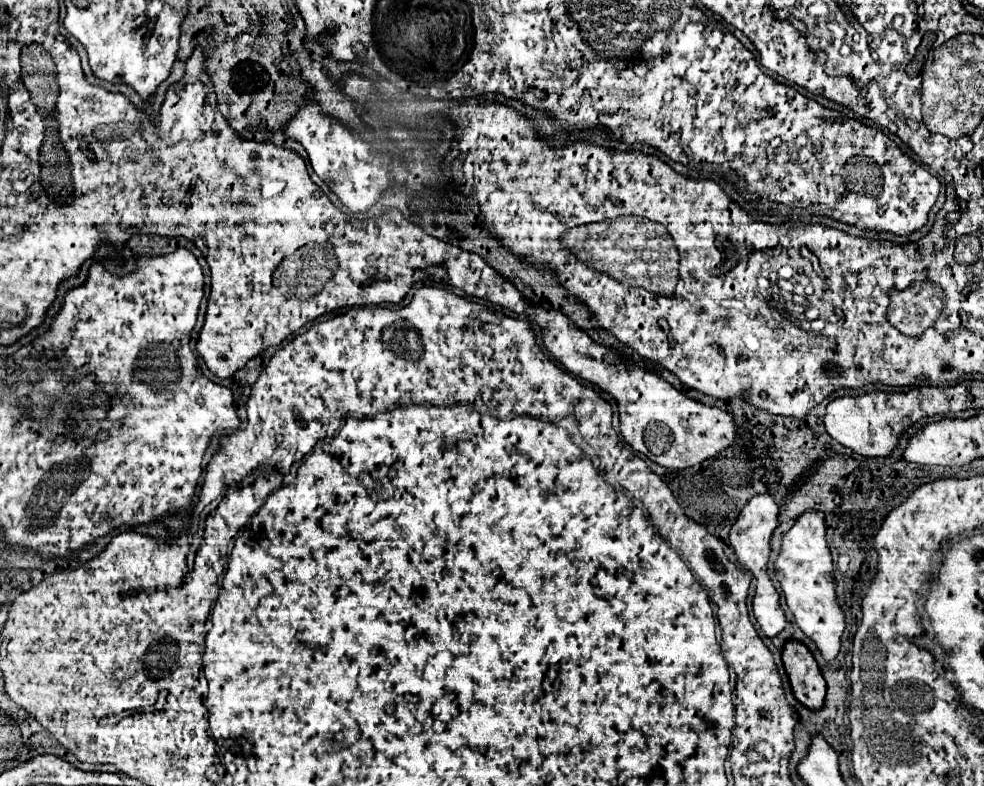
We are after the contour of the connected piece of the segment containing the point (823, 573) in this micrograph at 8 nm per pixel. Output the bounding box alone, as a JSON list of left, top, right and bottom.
[774,511,846,661]

